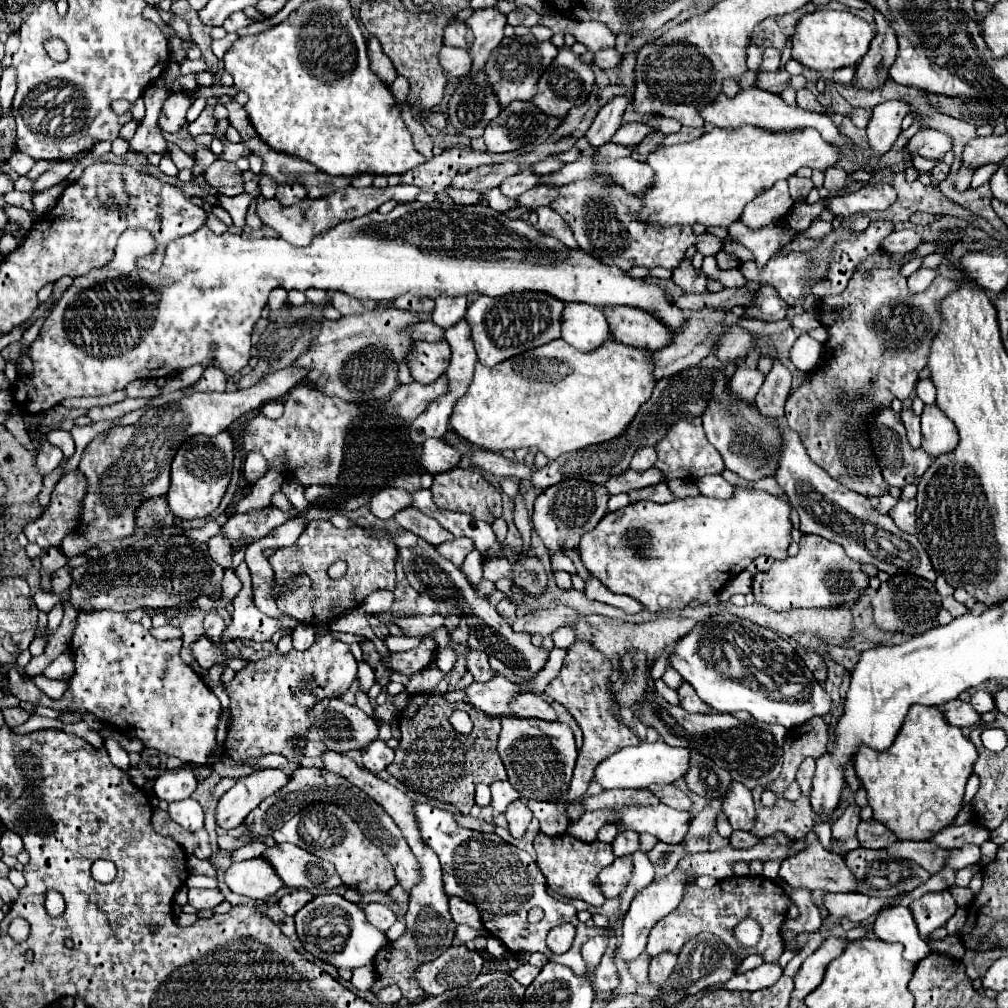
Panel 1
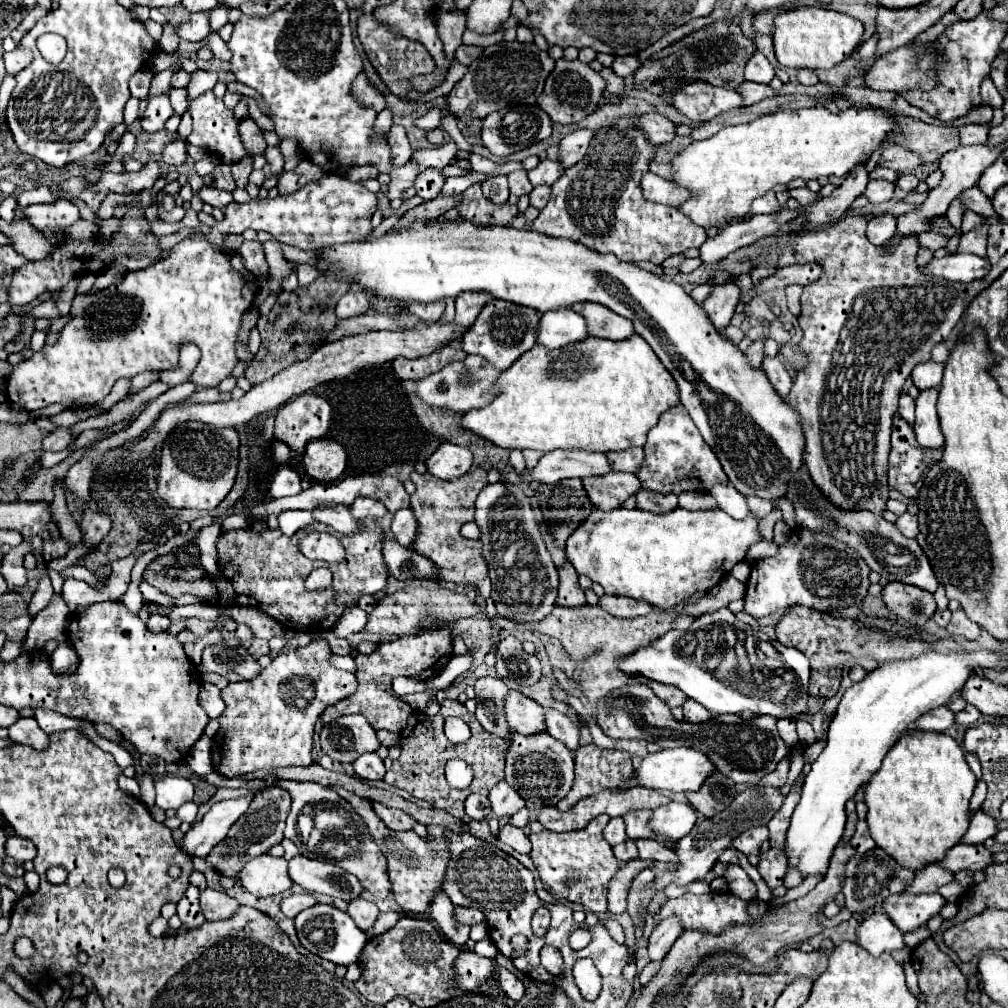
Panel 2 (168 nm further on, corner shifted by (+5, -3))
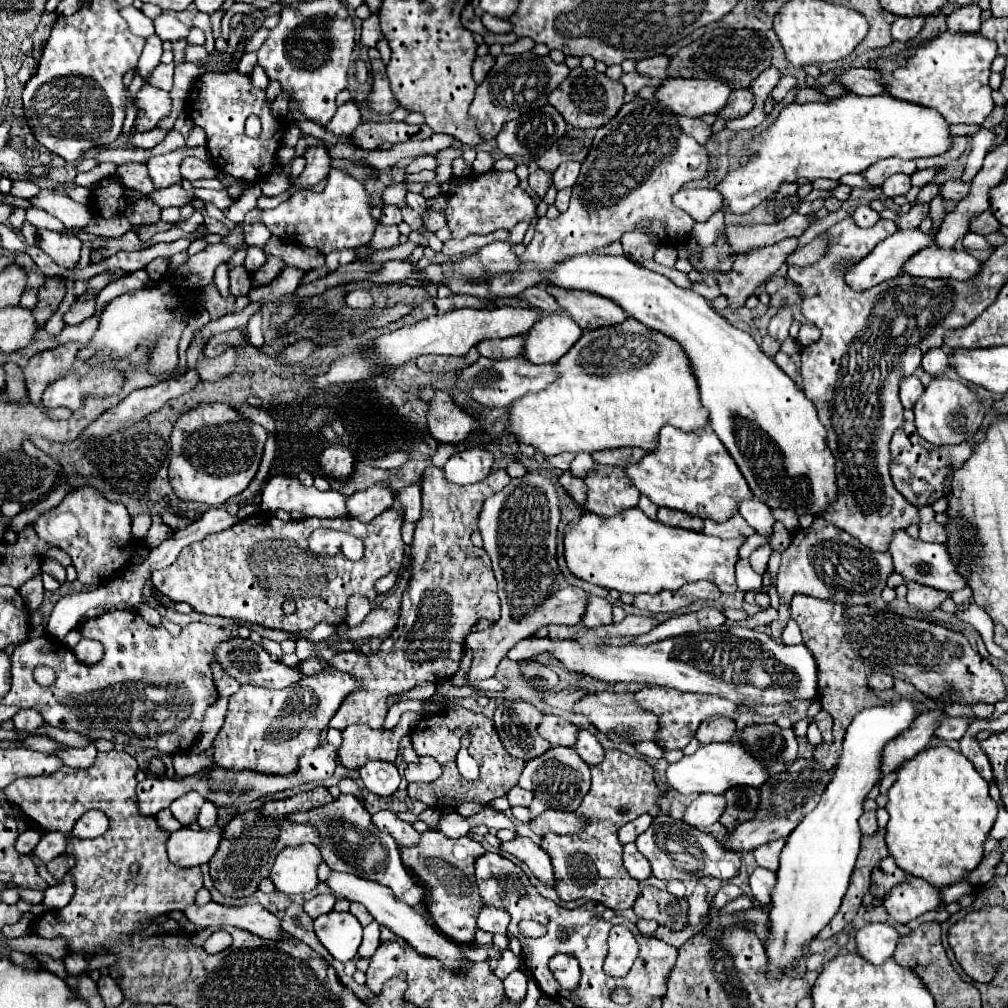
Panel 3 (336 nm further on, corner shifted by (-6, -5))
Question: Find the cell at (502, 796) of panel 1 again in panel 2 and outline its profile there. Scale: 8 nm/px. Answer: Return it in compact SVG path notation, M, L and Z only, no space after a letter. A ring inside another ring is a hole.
M498 782L490 794L488 794L490 802L492 802L492 810L498 816L512 816L516 814L520 808L524 808L524 800L520 798L520 794L516 794L516 790L512 790L512 786L508 786L506 782Z

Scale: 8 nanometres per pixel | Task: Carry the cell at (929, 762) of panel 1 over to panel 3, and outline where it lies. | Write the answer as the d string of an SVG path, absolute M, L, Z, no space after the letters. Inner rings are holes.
M949 746L925 748L915 754L911 760L905 760L897 770L897 780L887 792L889 824L885 832L885 842L889 854L895 858L895 864L907 872L909 876L923 878L935 888L943 888L955 884L963 878L967 870L973 870L983 858L983 840L987 838L991 824L997 816L997 804L989 796L989 784L975 770L973 762L969 762L959 750Z

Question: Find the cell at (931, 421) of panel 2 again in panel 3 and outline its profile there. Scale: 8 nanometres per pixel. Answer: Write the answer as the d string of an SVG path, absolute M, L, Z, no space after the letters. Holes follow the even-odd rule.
M947 376L933 378L931 384L925 388L925 394L919 398L919 404L913 408L915 412L915 426L917 432L931 444L961 444L975 436L975 432L981 428L983 422L983 406L979 398L957 380L951 380ZM963 416L963 424L959 424L959 418Z

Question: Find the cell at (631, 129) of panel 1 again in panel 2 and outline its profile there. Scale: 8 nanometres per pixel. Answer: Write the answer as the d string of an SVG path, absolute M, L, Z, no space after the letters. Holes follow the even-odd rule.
M650 112L650 114L640 116L640 124L642 124L644 134L654 144L666 144L676 138L676 124L658 112Z

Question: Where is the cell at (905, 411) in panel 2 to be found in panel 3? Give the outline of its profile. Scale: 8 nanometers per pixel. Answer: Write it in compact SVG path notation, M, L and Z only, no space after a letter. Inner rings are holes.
M909 376L909 378L903 378L901 382L901 402L905 408L915 408L917 400L923 396L923 384L915 378L915 376Z

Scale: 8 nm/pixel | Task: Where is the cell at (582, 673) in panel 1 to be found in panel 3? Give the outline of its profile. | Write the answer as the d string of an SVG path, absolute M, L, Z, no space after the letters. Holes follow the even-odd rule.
M605 750L603 762L591 766L591 778L593 780L587 796L601 798L589 806L593 808L593 814L579 812L581 816L589 818L589 826L571 836L549 832L543 836L541 848L551 856L555 892L561 900L593 900L617 912L631 908L639 894L639 882L631 878L623 866L623 846L617 840L617 830L645 812L657 816L659 806L655 804L655 796L659 796L659 790L653 782L653 768L645 760L631 758L619 750Z

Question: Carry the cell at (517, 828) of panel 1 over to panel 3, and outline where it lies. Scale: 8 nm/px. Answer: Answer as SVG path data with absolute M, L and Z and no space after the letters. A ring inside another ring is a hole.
M517 836L515 840L509 842L501 842L501 850L511 852L513 856L517 856L521 862L525 862L529 866L529 870L543 882L547 882L547 886L553 886L553 868L551 868L551 858L549 854L535 844L531 838L525 836Z

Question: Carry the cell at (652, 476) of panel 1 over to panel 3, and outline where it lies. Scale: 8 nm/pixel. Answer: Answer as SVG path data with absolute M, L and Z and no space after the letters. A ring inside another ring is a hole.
M599 466L595 476L585 480L587 484L587 510L597 516L615 516L621 510L637 506L639 490L613 466Z

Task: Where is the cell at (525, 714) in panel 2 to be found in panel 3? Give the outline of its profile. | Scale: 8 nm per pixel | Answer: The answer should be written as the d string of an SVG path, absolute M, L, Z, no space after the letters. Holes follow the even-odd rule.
M543 714L537 732L541 738L551 742L553 746L575 746L577 726L567 722L563 716Z

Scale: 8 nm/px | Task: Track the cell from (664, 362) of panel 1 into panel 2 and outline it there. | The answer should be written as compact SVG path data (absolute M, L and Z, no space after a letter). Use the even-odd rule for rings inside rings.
M730 276L722 284L712 284L712 294L702 304L702 308L706 310L706 314L710 316L710 320L718 332L722 332L728 326L728 322L734 314L734 308L740 300L740 286L734 282L734 278L736 276Z

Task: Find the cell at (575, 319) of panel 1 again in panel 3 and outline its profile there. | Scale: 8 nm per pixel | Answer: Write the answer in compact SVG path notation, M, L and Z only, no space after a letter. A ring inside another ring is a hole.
M547 314L527 332L527 348L523 358L535 364L551 364L559 360L579 338L583 328L567 314Z

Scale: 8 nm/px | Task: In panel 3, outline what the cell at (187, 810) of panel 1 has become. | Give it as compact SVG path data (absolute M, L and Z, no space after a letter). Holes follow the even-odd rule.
M205 802L197 816L197 824L201 828L211 828L215 824L215 820L217 820L217 806L213 802Z

